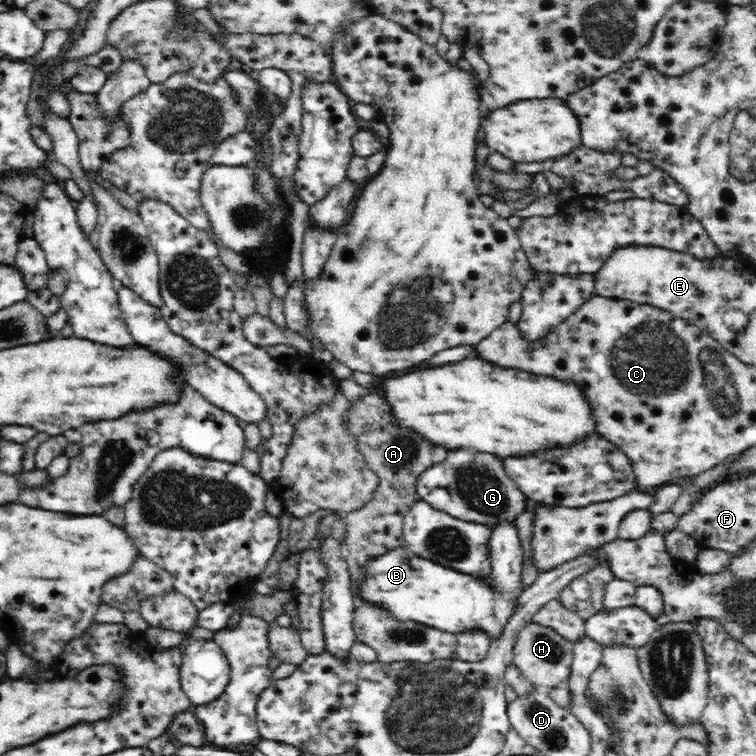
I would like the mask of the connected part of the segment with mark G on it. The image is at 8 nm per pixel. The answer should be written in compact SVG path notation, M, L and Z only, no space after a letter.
M468 450L448 452L447 457L440 464L434 464L420 476L416 486L422 500L429 502L436 510L444 511L459 519L484 523L490 528L497 519L516 519L518 514L524 511L525 503L528 501L516 488L514 481L504 474L502 463L494 454L472 454Z

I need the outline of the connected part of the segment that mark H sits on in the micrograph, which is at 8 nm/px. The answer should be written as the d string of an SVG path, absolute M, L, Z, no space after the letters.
M532 621L518 634L513 648L512 666L540 689L563 685L571 671L573 646L572 640L560 635L552 627Z

